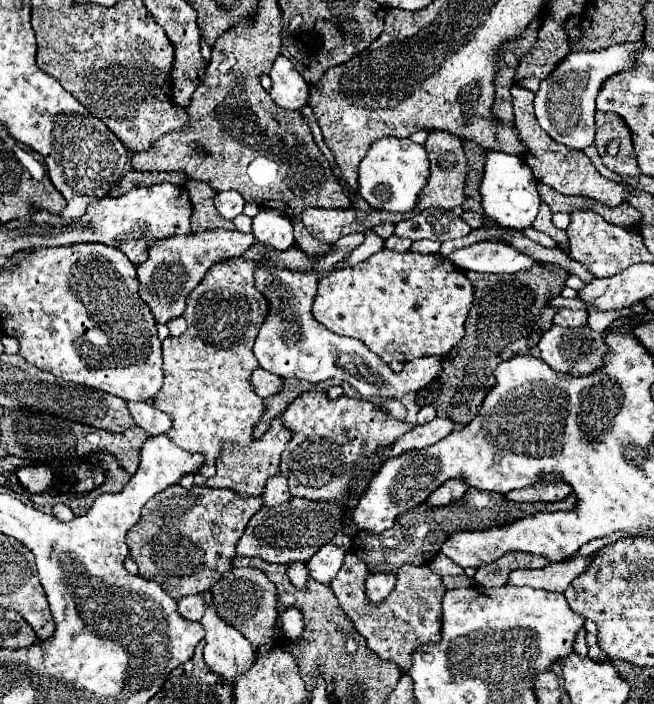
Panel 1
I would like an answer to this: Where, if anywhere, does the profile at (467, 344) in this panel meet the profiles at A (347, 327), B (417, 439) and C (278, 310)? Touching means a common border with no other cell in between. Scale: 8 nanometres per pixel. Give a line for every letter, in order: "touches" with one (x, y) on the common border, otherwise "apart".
A: touches (466, 317)
B: touches (446, 418)
C: touches (439, 372)

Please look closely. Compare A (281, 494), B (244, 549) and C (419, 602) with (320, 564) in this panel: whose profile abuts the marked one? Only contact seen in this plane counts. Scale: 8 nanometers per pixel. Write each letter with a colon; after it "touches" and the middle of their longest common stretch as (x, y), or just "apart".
A: apart
B: touches (317, 551)
C: touches (339, 568)

